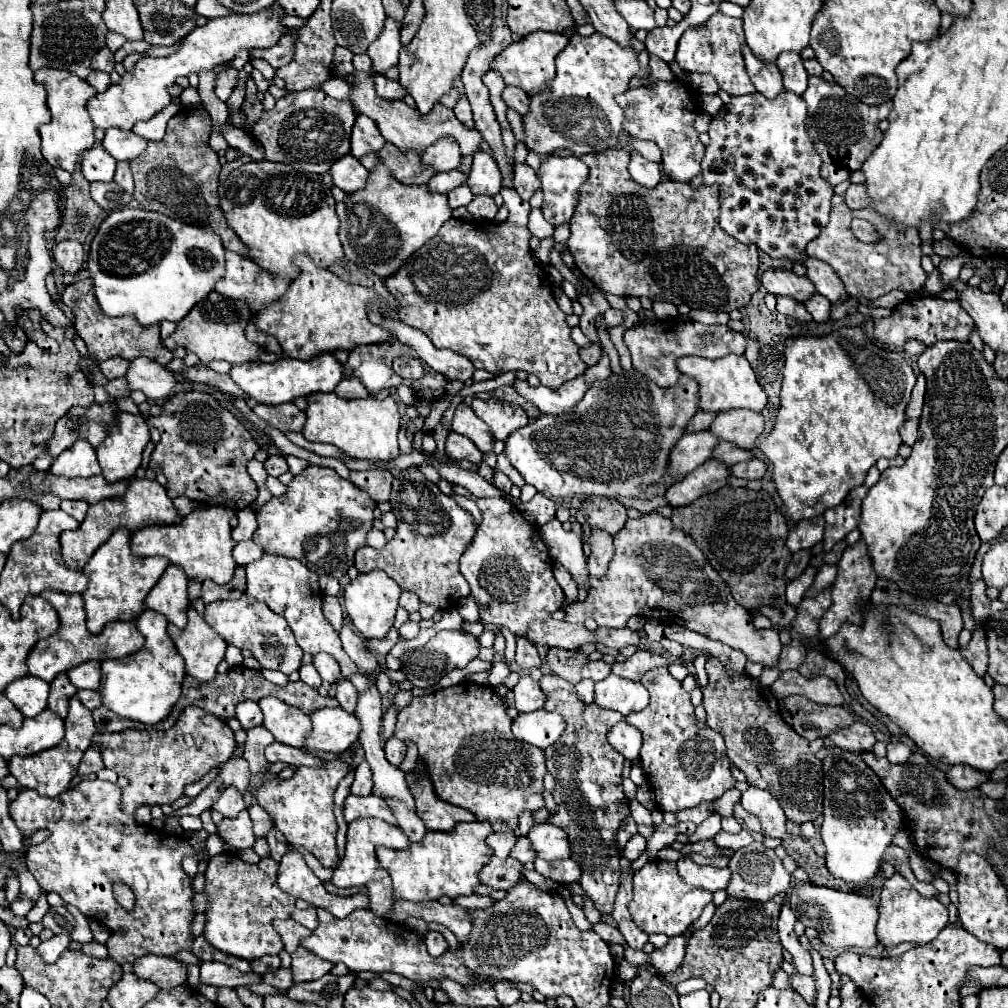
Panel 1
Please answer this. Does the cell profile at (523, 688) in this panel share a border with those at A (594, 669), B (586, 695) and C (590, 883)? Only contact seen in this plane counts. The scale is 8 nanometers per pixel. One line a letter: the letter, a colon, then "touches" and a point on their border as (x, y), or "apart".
A: apart
B: apart
C: touches (544, 693)

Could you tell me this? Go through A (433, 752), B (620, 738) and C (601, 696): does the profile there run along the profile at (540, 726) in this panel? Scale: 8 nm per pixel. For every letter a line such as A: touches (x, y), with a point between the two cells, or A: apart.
A: touches (524, 741)
B: apart
C: apart

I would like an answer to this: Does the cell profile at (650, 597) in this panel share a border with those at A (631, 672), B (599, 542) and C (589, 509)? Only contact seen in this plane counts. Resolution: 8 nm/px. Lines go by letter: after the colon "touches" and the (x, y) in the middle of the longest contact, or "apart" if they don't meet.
A: apart
B: touches (608, 562)
C: touches (620, 529)

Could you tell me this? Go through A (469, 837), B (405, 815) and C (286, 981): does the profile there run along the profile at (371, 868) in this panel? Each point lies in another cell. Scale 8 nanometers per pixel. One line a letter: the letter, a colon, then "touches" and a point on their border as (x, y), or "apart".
A: touches (387, 847)
B: touches (403, 832)
C: apart

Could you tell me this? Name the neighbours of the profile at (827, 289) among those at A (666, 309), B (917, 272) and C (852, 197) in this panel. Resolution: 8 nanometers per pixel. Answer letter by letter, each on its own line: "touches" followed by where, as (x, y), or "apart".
A: apart
B: touches (832, 269)
C: apart

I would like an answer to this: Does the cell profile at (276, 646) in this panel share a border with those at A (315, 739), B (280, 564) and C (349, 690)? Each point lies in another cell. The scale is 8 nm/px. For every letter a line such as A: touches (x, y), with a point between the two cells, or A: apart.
A: apart
B: touches (278, 615)
C: apart

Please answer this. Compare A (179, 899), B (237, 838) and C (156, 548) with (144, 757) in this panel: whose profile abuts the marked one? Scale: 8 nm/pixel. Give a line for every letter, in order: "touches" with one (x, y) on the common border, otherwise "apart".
A: touches (121, 805)
B: apart
C: apart

